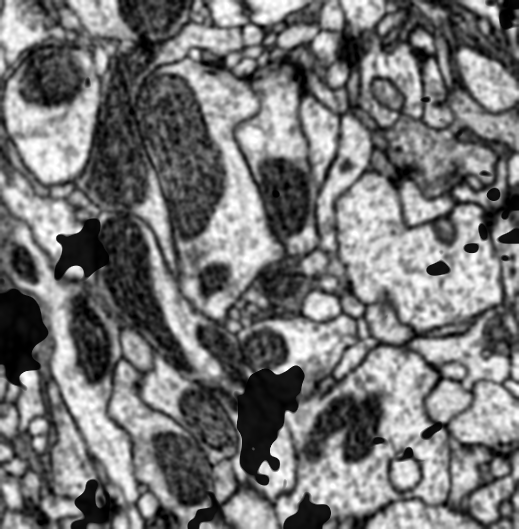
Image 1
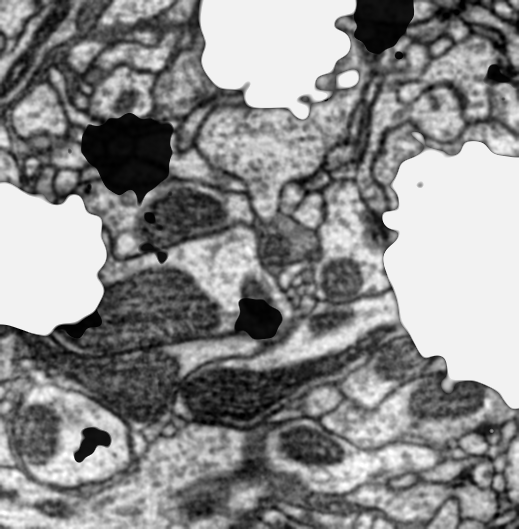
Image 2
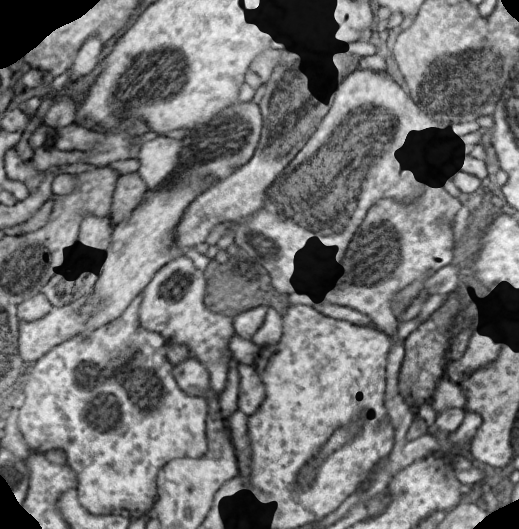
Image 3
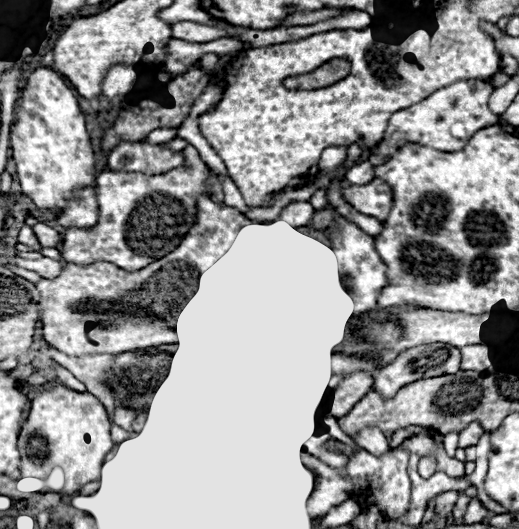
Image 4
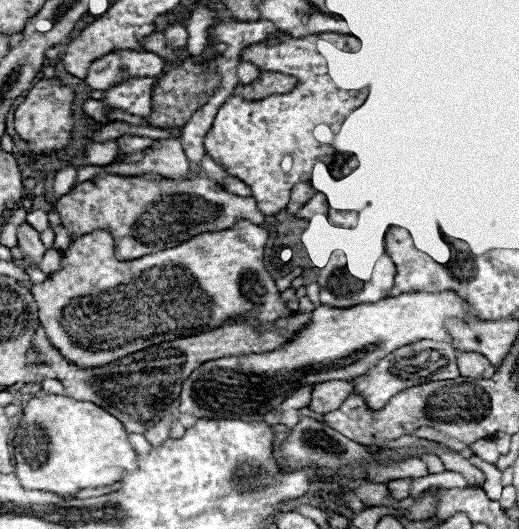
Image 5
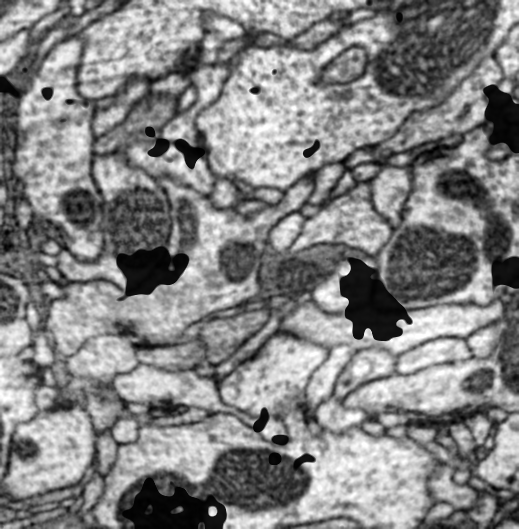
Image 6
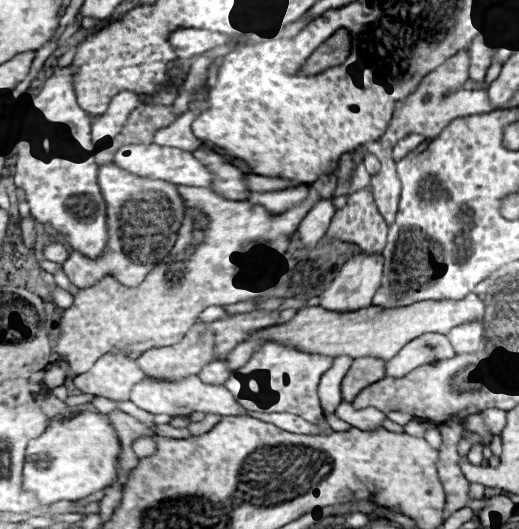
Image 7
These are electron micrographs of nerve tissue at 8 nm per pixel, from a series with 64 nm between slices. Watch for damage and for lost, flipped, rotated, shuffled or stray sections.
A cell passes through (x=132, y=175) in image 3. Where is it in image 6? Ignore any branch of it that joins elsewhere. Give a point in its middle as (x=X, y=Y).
(x=370, y=365)

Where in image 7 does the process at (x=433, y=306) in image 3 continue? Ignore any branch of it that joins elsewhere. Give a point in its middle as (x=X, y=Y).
(x=179, y=135)

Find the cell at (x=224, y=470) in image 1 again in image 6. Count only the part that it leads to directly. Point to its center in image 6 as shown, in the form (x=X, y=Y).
(x=483, y=344)

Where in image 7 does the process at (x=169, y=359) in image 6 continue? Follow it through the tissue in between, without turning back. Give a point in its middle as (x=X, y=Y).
(x=198, y=347)

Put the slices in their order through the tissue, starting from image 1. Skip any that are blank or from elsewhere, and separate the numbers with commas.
1, 2, 5, 3, 4, 7, 6

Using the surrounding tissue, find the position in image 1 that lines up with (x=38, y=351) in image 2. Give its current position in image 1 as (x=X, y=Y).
(x=125, y=68)

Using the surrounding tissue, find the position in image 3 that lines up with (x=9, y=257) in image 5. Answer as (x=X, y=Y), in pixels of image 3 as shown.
(x=474, y=136)

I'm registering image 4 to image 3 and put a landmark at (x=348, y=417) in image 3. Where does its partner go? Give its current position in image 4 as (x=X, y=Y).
(x=270, y=93)

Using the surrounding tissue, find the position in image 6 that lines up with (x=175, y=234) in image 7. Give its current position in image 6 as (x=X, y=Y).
(x=166, y=241)

